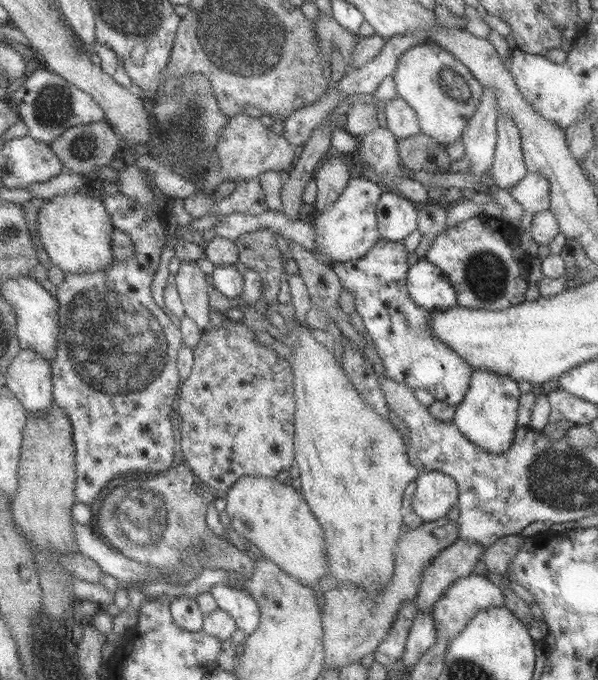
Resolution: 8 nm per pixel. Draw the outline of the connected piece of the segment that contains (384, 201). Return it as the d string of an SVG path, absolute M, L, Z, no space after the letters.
M387 190L377 205L377 216L383 239L401 242L419 228L420 210L403 194Z

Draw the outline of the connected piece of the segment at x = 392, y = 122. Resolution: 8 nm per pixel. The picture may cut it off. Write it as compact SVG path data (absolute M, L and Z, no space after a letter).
M396 96L393 100L382 105L386 113L388 127L397 135L398 140L421 133L421 124L410 105L404 98Z

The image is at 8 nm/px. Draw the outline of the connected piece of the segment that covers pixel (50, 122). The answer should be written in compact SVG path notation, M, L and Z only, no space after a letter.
M47 67L37 69L25 78L23 84L11 96L11 102L19 111L21 120L26 124L29 134L35 140L51 144L69 127L93 122L106 121L104 108L88 92L77 88L65 77Z

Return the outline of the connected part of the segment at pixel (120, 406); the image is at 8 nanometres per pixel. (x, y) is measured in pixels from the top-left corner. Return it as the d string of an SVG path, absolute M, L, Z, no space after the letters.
M120 193L117 195L107 195L104 200L105 206L108 208L115 226L122 231L127 232L133 242L135 242L135 257L126 261L118 261L115 259L111 263L111 267L105 270L99 270L93 273L65 274L64 281L59 285L57 292L57 300L60 301L60 318L61 318L61 335L58 340L57 355L52 361L52 370L54 375L54 402L61 405L65 409L65 413L71 417L73 423L74 438L76 441L76 464L78 468L78 481L76 495L78 502L85 504L93 504L101 492L107 488L107 484L117 478L123 476L127 472L149 472L151 474L164 474L171 467L175 466L175 454L177 454L177 442L175 442L175 420L171 420L171 412L169 410L175 400L178 400L180 388L182 387L182 379L180 376L179 359L180 351L184 348L184 337L182 336L181 326L177 328L175 322L171 320L171 316L155 302L153 292L151 292L151 284L153 278L159 272L161 266L161 254L165 250L167 244L167 218L169 218L169 200L158 195L157 201L153 205L141 205L139 201Z

